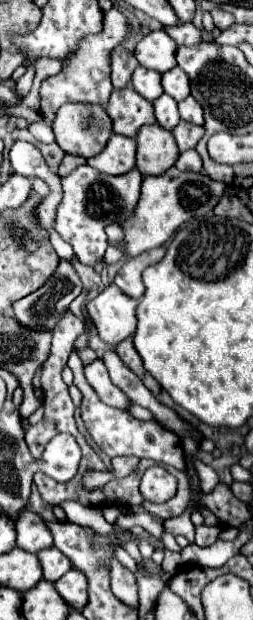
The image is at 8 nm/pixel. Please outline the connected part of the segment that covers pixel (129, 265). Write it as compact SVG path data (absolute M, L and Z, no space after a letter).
M158 246L158 248L152 248L148 252L142 252L140 256L134 256L134 258L128 258L124 262L124 266L118 270L116 278L114 278L114 284L124 292L128 294L130 298L140 298L144 294L144 284L142 284L142 270L158 260L162 260L166 254L166 248Z

